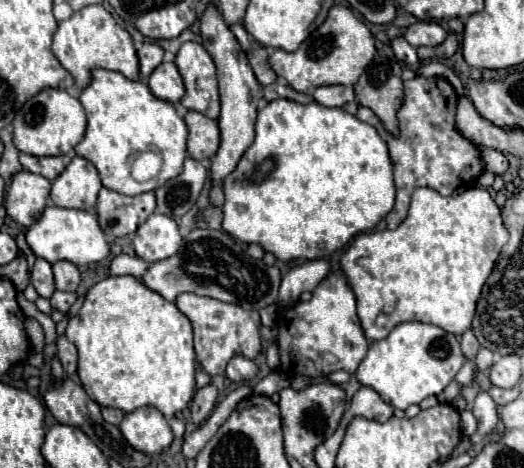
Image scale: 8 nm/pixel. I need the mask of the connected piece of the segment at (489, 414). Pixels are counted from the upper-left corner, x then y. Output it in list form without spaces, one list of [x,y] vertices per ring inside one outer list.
[[[478,393],[476,401],[474,401],[474,409],[472,409],[474,417],[478,419],[478,429],[472,435],[472,439],[476,441],[484,441],[486,435],[490,435],[496,429],[498,423],[498,411],[496,411],[496,403],[492,401],[492,397],[488,393]]]

